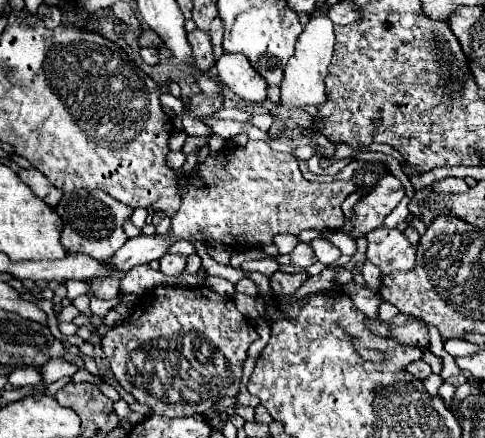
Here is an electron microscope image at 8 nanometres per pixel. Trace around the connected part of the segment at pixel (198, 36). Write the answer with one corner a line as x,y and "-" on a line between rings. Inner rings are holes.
194,29
188,33
192,51
194,51
194,59
196,59
196,67
200,67
202,71
210,71
214,67
214,49
212,49
212,41
208,37
206,31

